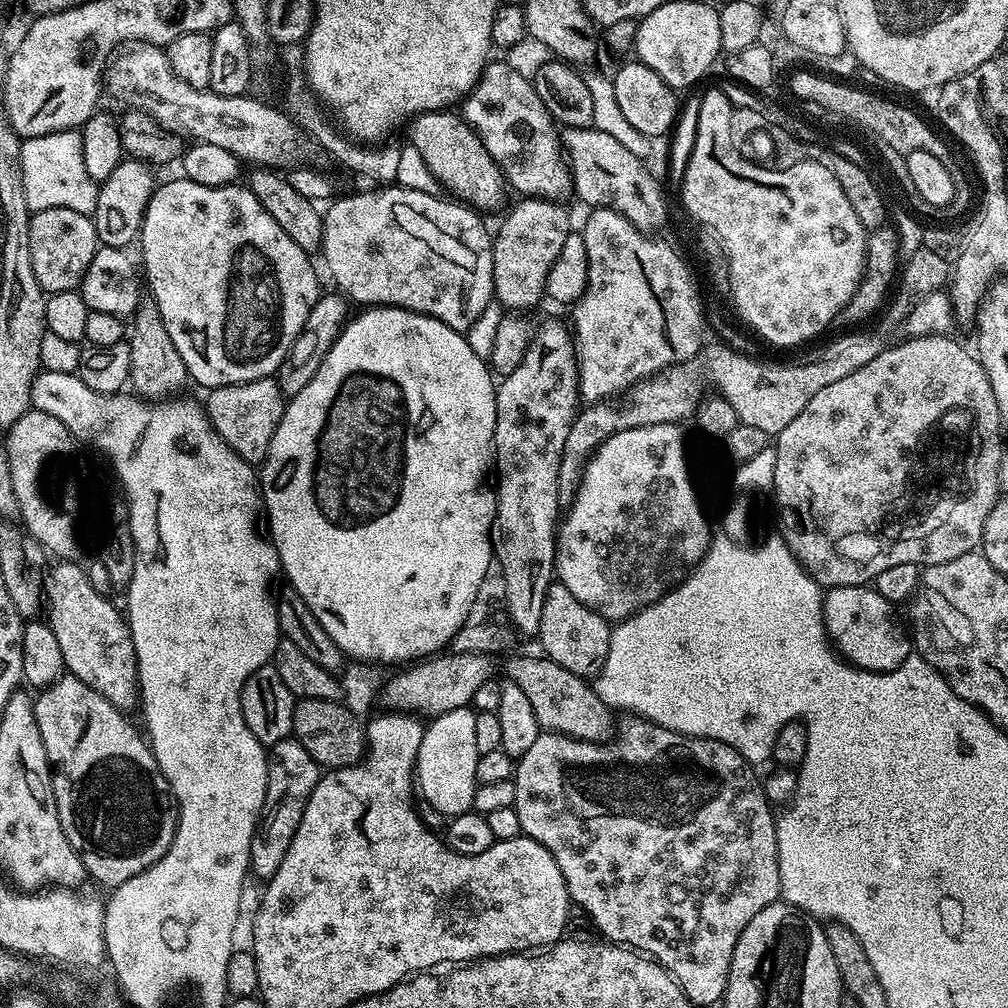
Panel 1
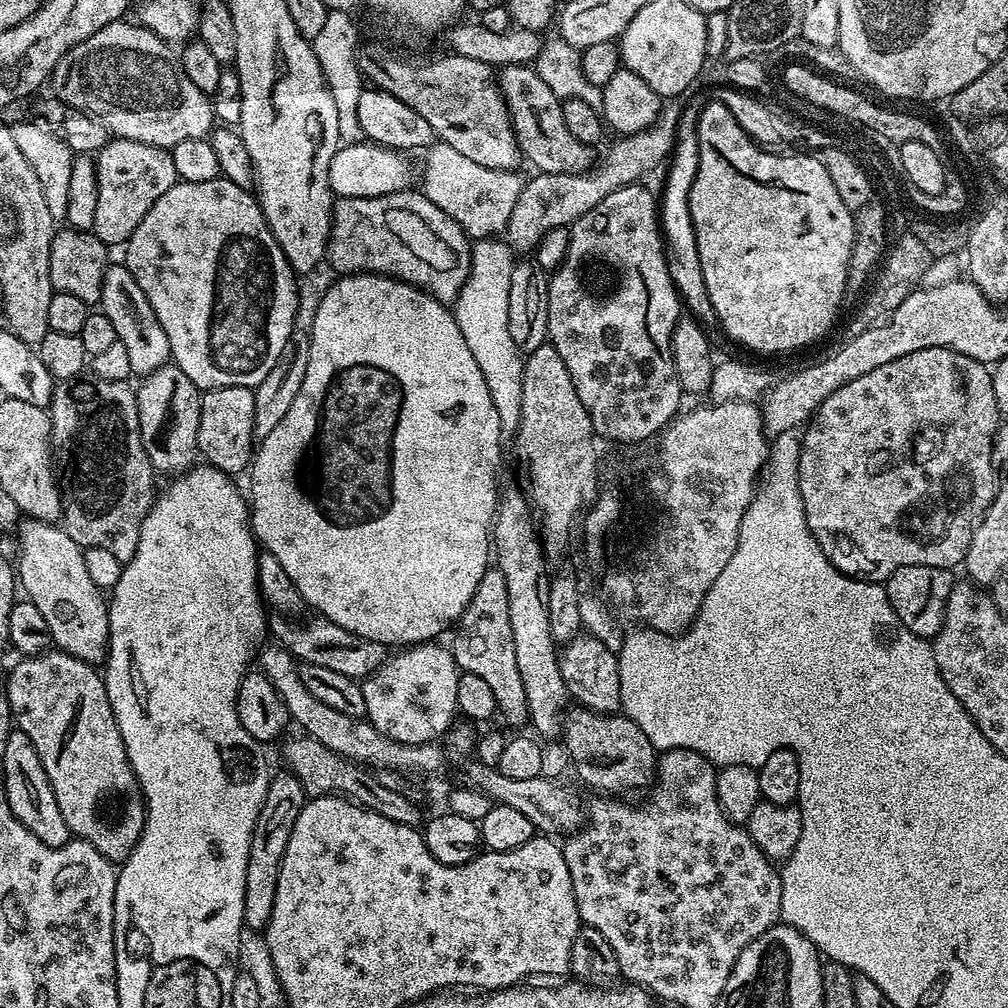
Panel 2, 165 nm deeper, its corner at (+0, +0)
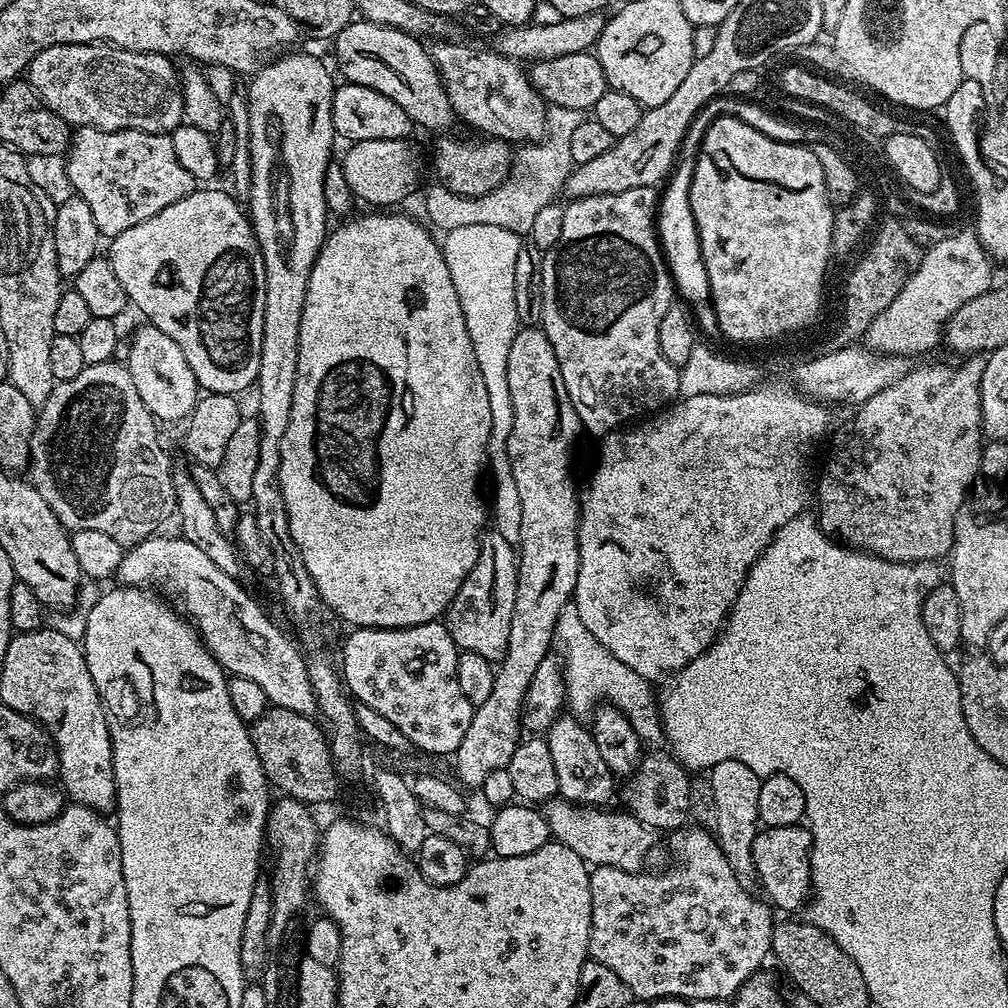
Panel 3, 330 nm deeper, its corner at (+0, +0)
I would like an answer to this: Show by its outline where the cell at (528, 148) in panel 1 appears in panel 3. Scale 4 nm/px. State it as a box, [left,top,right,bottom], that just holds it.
[336,18,454,134]

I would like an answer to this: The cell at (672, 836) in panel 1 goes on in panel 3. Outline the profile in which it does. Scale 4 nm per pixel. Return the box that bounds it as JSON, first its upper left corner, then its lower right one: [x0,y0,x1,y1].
[588,827,773,1001]

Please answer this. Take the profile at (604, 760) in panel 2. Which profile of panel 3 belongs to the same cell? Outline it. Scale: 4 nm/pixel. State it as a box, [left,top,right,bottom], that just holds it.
[624,752,692,834]

